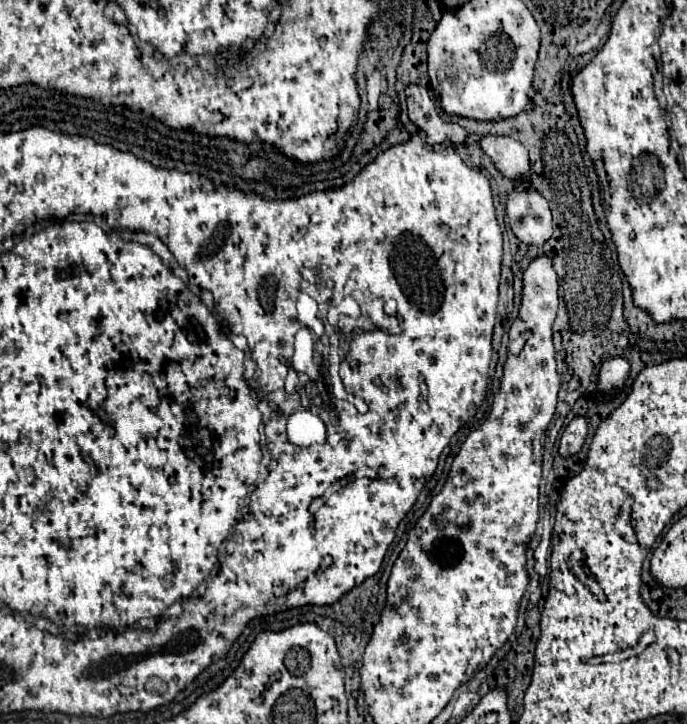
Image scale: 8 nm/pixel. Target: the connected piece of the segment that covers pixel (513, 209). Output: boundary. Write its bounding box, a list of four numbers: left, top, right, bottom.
[506,189,552,247]

